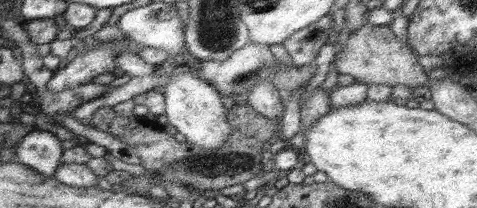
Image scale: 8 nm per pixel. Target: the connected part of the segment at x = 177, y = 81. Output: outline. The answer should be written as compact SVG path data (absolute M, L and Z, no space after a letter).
M178 70L161 89L165 98L165 113L168 123L178 132L179 137L196 144L204 150L212 150L222 146L231 139L232 127L226 121L226 109L222 105L222 97L213 85L202 78L194 77L190 70Z

